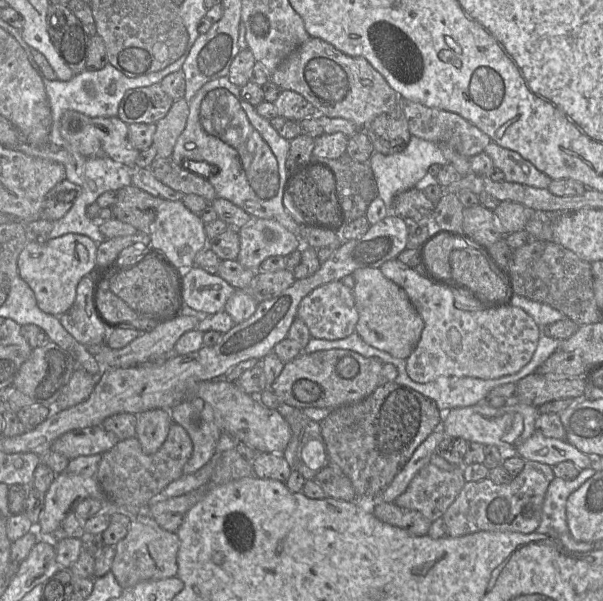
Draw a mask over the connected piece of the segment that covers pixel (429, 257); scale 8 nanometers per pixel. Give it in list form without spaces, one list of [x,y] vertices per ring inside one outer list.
[[[438,235],[423,248],[423,259],[429,274],[439,279],[451,277],[450,255],[456,249],[470,245],[466,239]]]

